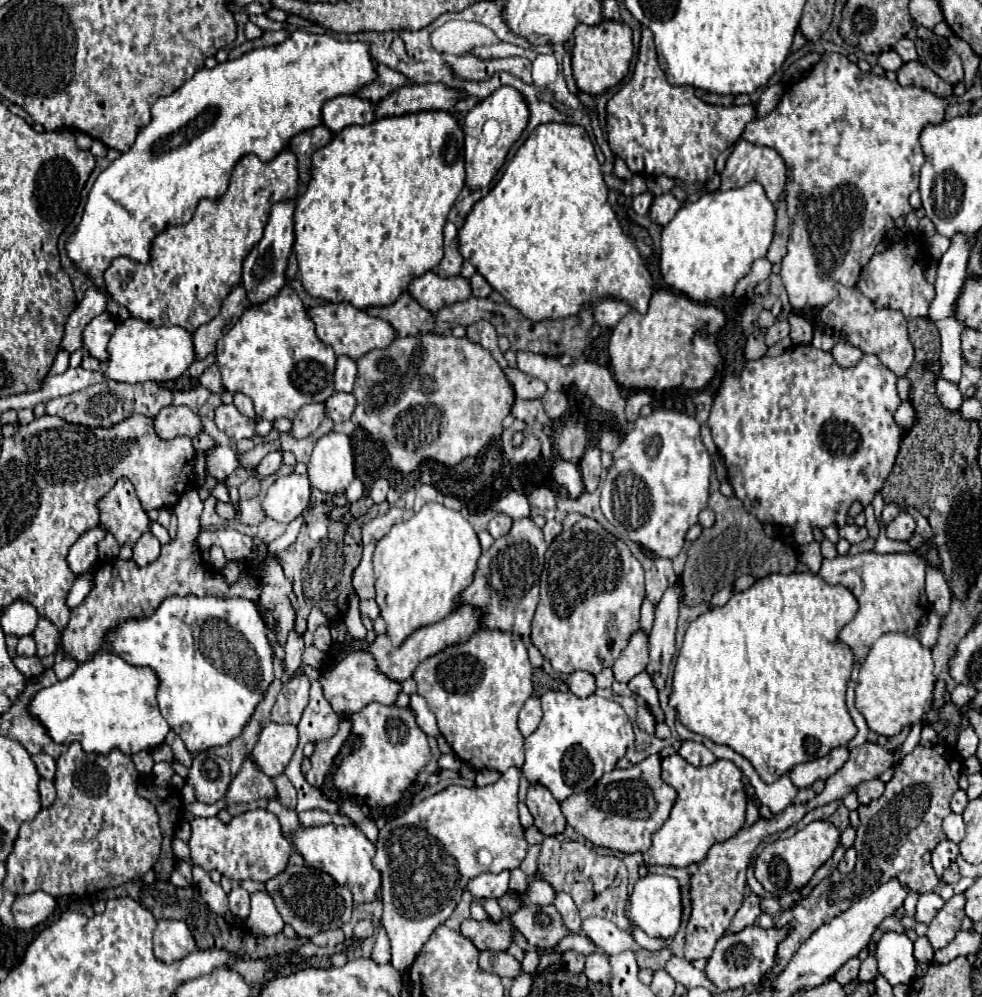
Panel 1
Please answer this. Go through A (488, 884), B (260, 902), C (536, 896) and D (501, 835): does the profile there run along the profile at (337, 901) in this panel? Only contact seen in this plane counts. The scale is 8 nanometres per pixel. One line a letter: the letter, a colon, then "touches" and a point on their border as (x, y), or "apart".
A: apart
B: touches (275, 906)
C: apart
D: apart

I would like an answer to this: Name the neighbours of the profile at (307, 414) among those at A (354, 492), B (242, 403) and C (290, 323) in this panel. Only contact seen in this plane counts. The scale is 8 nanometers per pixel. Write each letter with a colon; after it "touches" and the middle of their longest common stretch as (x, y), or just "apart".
A: apart
B: apart
C: touches (306, 404)

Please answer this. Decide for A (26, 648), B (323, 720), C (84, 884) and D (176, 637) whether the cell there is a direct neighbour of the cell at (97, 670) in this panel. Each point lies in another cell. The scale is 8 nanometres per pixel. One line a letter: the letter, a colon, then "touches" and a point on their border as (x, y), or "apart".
A: apart
B: apart
C: touches (96, 752)
D: touches (157, 680)

